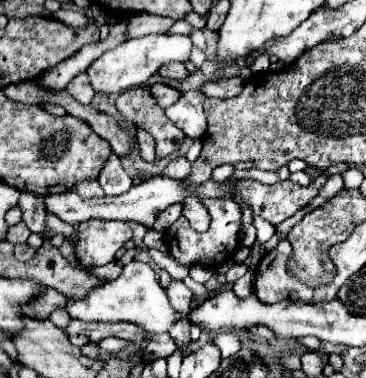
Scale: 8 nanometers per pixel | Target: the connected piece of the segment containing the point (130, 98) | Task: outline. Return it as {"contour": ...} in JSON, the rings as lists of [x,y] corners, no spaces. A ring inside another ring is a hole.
{"contour":[[[139,86],[123,92],[117,98],[115,108],[127,122],[155,138],[157,158],[165,158],[181,146],[185,134],[165,116],[165,110],[153,100],[149,86]]]}

